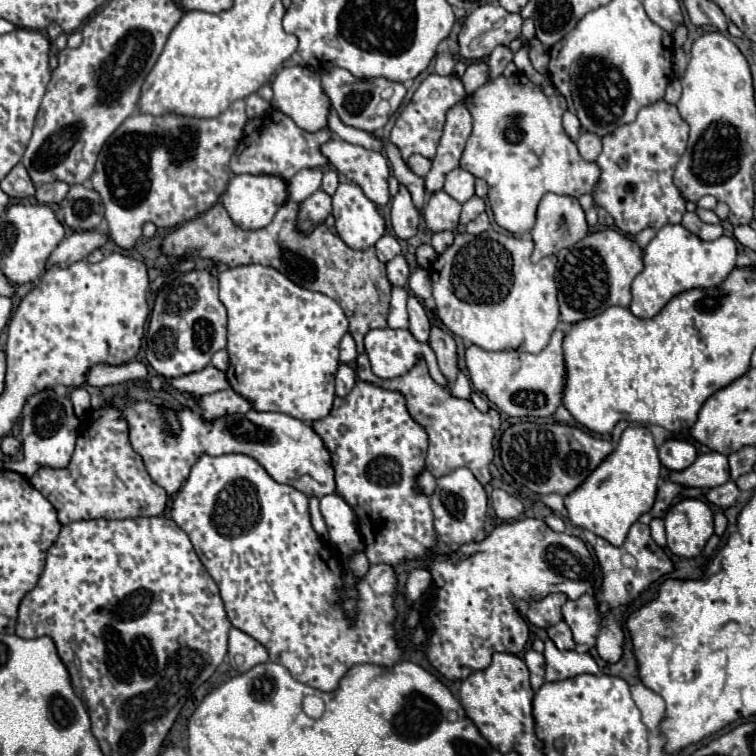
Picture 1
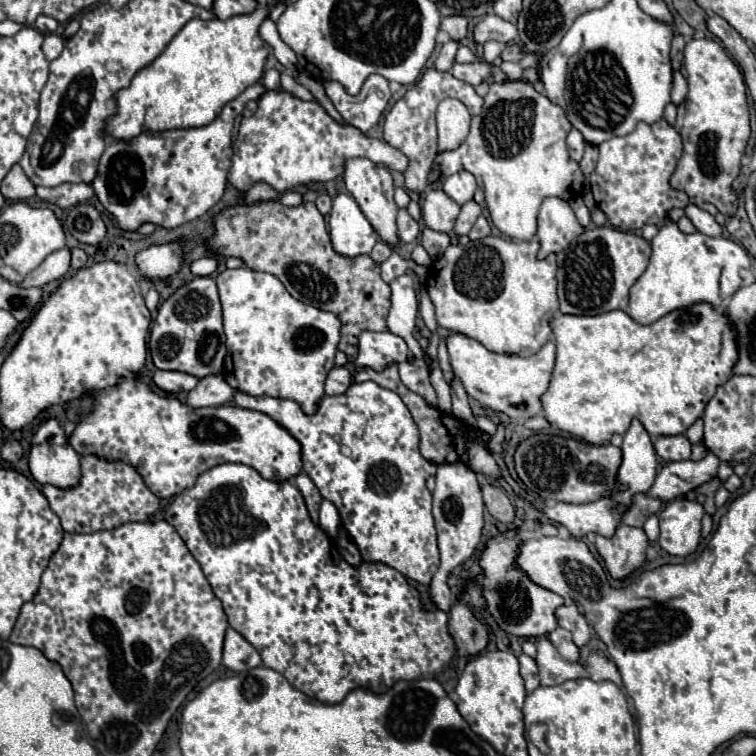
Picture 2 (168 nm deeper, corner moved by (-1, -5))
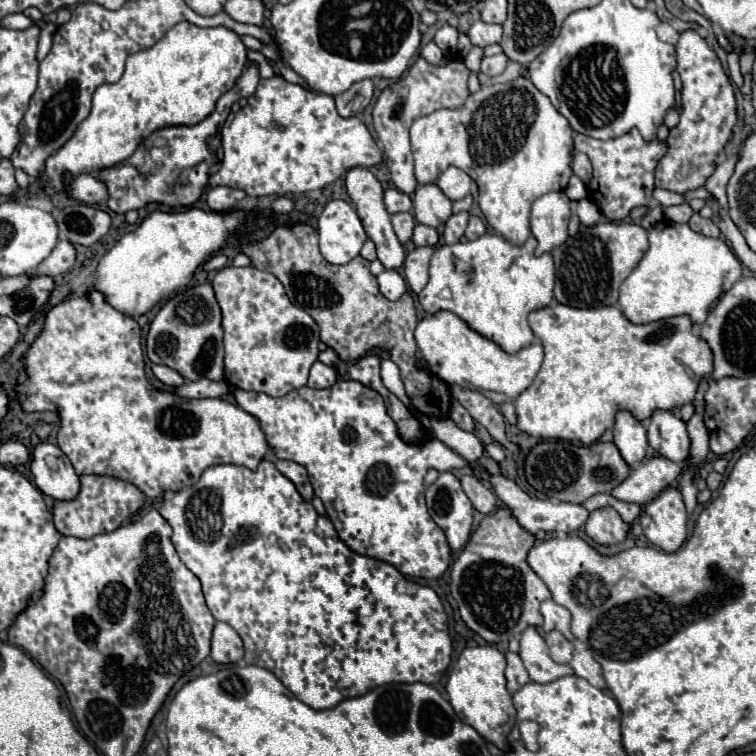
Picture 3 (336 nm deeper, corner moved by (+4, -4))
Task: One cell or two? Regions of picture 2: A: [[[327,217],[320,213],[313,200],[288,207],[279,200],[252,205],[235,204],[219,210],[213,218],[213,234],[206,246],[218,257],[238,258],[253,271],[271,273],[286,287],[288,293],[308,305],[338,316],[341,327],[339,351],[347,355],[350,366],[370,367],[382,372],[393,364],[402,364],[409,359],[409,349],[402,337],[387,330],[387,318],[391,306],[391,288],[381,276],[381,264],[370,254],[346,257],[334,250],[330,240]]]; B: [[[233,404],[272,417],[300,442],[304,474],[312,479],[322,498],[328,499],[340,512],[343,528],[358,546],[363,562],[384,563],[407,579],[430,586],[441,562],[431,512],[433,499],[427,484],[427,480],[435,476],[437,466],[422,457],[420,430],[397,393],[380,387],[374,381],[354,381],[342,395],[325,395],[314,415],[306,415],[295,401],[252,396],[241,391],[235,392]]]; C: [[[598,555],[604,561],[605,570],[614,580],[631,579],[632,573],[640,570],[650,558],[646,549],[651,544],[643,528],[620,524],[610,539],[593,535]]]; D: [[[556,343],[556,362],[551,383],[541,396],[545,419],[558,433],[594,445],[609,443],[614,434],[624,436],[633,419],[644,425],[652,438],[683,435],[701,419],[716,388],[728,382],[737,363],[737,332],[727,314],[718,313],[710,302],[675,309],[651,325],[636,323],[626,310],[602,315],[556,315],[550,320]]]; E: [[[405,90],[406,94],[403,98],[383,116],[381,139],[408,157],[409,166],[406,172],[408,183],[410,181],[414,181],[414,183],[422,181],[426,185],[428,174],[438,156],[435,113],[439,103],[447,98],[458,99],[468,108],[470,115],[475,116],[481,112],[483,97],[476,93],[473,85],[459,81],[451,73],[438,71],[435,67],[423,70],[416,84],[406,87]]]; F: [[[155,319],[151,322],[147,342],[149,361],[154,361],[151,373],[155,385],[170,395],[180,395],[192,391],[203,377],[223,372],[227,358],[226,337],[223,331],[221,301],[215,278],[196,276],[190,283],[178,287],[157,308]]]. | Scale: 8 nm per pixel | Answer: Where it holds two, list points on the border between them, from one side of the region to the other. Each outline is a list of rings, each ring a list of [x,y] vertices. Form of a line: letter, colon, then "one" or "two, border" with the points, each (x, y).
A: two, border (387, 330), (366, 329), (358, 336), (358, 352), (355, 356), (354, 365)
B: one
C: one
D: one
E: one
F: two, border (154, 369), (180, 370), (201, 379)

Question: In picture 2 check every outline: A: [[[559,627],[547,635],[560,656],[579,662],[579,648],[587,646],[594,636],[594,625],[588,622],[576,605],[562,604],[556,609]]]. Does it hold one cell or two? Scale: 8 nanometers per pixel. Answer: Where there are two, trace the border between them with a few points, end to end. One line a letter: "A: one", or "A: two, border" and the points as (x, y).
A: two, border (559, 627), (565, 628), (579, 647)

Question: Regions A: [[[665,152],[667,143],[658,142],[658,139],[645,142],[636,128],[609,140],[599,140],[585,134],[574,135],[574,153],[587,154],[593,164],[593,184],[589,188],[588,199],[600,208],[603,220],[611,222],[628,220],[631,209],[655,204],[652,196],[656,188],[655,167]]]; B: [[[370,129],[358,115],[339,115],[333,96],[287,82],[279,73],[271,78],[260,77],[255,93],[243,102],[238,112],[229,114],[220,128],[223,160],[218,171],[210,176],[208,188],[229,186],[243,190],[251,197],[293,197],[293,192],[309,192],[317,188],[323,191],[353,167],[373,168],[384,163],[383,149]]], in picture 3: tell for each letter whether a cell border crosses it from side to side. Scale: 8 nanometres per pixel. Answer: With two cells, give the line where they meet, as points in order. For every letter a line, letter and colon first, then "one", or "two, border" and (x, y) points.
A: one
B: one

